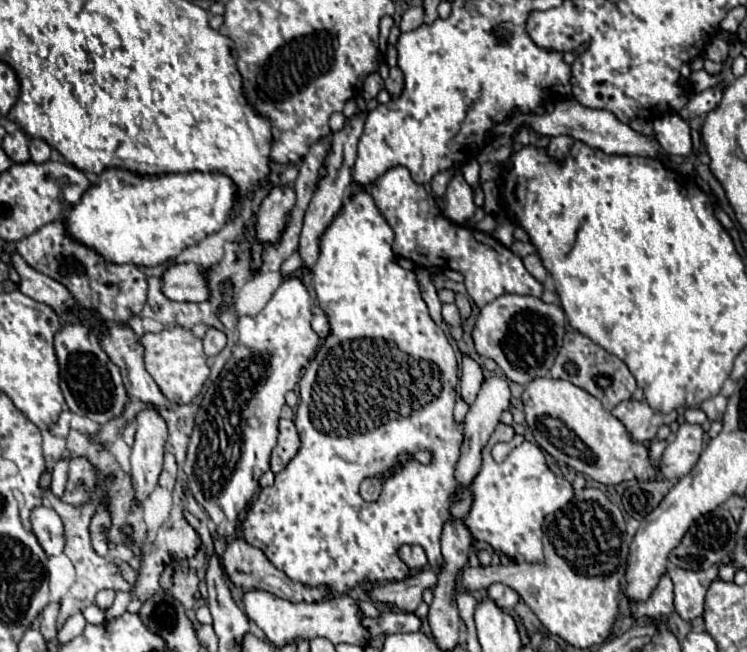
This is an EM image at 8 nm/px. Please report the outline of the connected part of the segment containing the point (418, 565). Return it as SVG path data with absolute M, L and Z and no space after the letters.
M404 545L400 551L398 551L400 559L412 569L412 571L420 571L428 565L428 559L426 559L426 553L420 545Z

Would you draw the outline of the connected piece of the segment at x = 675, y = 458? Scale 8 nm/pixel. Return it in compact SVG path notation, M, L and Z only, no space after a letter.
M684 423L676 437L666 445L660 457L660 475L664 479L680 479L690 473L702 453L702 427Z

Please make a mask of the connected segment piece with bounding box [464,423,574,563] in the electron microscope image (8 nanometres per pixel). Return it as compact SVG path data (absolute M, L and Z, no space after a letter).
M500 423L486 447L482 449L482 467L472 481L472 507L466 517L466 527L474 541L486 541L496 551L502 551L516 563L544 563L542 555L542 523L544 517L562 509L574 497L570 481L554 475L536 443L518 445L502 463L496 463L490 449L498 441L514 437L512 425Z

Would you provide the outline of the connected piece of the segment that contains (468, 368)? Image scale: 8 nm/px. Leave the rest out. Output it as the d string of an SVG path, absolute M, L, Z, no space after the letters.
M462 355L460 373L462 373L460 375L460 393L468 403L472 403L480 391L482 381L484 381L484 371L470 355Z

